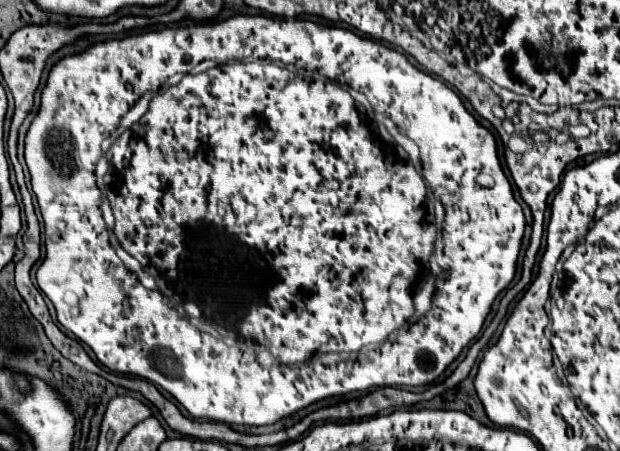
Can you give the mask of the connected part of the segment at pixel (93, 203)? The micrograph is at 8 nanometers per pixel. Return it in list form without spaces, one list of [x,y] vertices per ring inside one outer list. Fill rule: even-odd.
[[[233,16],[233,18],[229,18],[229,20],[225,20],[225,22],[209,22],[209,24],[193,24],[193,26],[185,26],[185,28],[165,28],[165,30],[161,30],[161,32],[147,32],[147,34],[131,34],[131,36],[129,36],[129,38],[123,38],[123,40],[109,40],[109,42],[103,42],[103,44],[95,44],[95,46],[91,46],[91,48],[89,48],[89,50],[87,50],[87,52],[83,52],[83,54],[81,54],[81,56],[67,56],[67,58],[65,58],[65,60],[59,60],[59,62],[57,62],[57,64],[55,64],[55,66],[53,66],[53,70],[51,70],[51,74],[49,74],[49,80],[47,80],[47,86],[45,86],[45,88],[43,88],[43,94],[41,94],[41,108],[39,108],[39,112],[37,112],[37,116],[35,116],[35,120],[33,120],[33,122],[31,122],[31,128],[29,128],[29,132],[27,132],[27,138],[25,138],[25,162],[27,162],[27,168],[29,168],[29,174],[31,174],[31,188],[33,188],[33,192],[35,192],[35,196],[37,196],[37,202],[39,202],[39,208],[41,208],[41,216],[43,216],[43,226],[45,226],[45,260],[43,260],[43,262],[41,262],[41,266],[39,266],[39,268],[37,268],[37,274],[35,274],[35,278],[37,278],[37,284],[39,284],[39,288],[41,288],[41,292],[43,292],[43,294],[45,294],[45,296],[47,296],[47,298],[49,298],[49,300],[51,300],[51,302],[53,302],[53,306],[55,306],[55,310],[57,310],[57,320],[59,320],[59,324],[61,324],[61,326],[63,326],[63,328],[65,328],[65,330],[69,330],[69,332],[73,332],[73,336],[75,336],[75,338],[77,338],[77,340],[81,340],[81,342],[85,342],[85,344],[87,344],[87,346],[89,346],[89,348],[91,348],[91,350],[93,350],[93,352],[95,352],[95,356],[97,356],[97,360],[99,360],[99,362],[101,362],[101,364],[103,364],[103,366],[107,366],[107,368],[109,368],[109,370],[113,370],[113,372],[119,372],[119,374],[131,374],[131,376],[139,376],[139,378],[143,378],[143,380],[149,380],[149,382],[151,382],[151,384],[155,384],[155,386],[161,386],[161,388],[163,388],[163,390],[167,390],[167,392],[169,392],[169,394],[171,394],[171,396],[173,396],[173,398],[175,398],[175,400],[177,400],[177,402],[179,402],[179,404],[181,404],[181,406],[183,406],[183,408],[185,408],[185,410],[187,410],[187,412],[189,412],[189,414],[191,414],[191,416],[193,416],[193,418],[197,418],[197,420],[203,420],[203,418],[205,418],[205,420],[217,420],[217,422],[225,422],[225,424],[247,424],[247,426],[265,426],[265,424],[275,424],[275,422],[277,422],[277,420],[281,420],[281,418],[285,418],[285,416],[289,416],[289,414],[293,414],[293,412],[297,412],[297,410],[303,410],[303,408],[307,408],[307,406],[309,406],[309,404],[315,404],[315,402],[319,402],[319,400],[323,400],[323,398],[331,398],[331,396],[345,396],[345,394],[351,394],[351,392],[365,392],[365,390],[371,390],[371,388],[381,388],[381,386],[397,386],[397,388],[399,388],[399,386],[421,386],[421,384],[429,384],[429,382],[433,382],[433,380],[435,380],[435,378],[437,378],[437,376],[441,376],[441,372],[443,372],[443,370],[445,370],[445,368],[447,368],[447,366],[449,366],[449,364],[451,364],[451,362],[453,362],[453,360],[455,360],[455,358],[457,358],[457,356],[459,356],[459,354],[461,354],[461,350],[463,350],[463,348],[465,348],[465,346],[467,346],[467,344],[469,344],[469,342],[471,342],[471,340],[473,340],[473,338],[475,338],[475,336],[477,336],[477,334],[479,334],[479,330],[481,330],[481,326],[483,326],[483,322],[485,322],[485,318],[487,318],[487,314],[489,314],[489,310],[491,310],[491,304],[493,304],[493,300],[495,300],[495,298],[497,298],[497,296],[499,296],[499,292],[501,292],[501,290],[505,290],[505,288],[507,288],[507,286],[509,286],[509,284],[511,284],[511,280],[513,280],[513,276],[515,276],[515,266],[517,266],[517,256],[519,256],[519,248],[521,248],[521,238],[523,238],[523,232],[525,232],[525,216],[523,216],[523,210],[521,210],[521,206],[519,206],[519,204],[517,204],[517,200],[515,200],[515,198],[513,198],[513,190],[511,190],[511,184],[509,184],[509,180],[507,180],[507,176],[505,176],[505,174],[503,174],[503,168],[501,168],[501,162],[499,162],[499,158],[497,158],[497,144],[495,144],[495,138],[493,138],[493,134],[491,134],[491,132],[489,132],[489,130],[485,130],[485,128],[483,128],[483,126],[481,126],[481,124],[479,124],[479,122],[477,122],[477,120],[475,120],[475,118],[473,118],[473,116],[471,116],[471,114],[469,114],[469,112],[467,112],[467,110],[465,110],[465,106],[463,106],[463,102],[461,102],[461,98],[459,98],[459,96],[457,96],[457,94],[455,94],[455,92],[453,92],[453,90],[451,90],[451,88],[447,88],[447,86],[445,86],[445,84],[443,84],[443,82],[441,82],[441,80],[437,80],[437,78],[433,78],[433,76],[429,76],[429,74],[425,74],[425,72],[421,72],[421,70],[419,70],[419,68],[415,68],[415,66],[413,66],[413,64],[411,64],[411,62],[409,62],[409,60],[407,60],[407,58],[405,58],[405,56],[403,56],[403,54],[401,54],[401,52],[397,52],[397,50],[393,50],[393,48],[387,48],[387,46],[383,46],[383,44],[379,44],[379,42],[373,42],[373,40],[369,40],[369,38],[359,38],[359,36],[355,36],[355,34],[353,34],[353,32],[349,32],[349,30],[343,30],[343,28],[333,28],[333,26],[327,26],[327,28],[325,28],[325,26],[319,26],[319,24],[315,24],[315,22],[309,22],[309,20],[293,20],[293,18],[291,18],[291,20],[275,20],[275,18],[267,18],[267,16]],[[247,58],[257,58],[257,60],[253,60],[253,62],[247,62],[247,64],[241,64],[241,62],[233,62],[233,60],[247,60]],[[267,60],[273,60],[273,62],[283,62],[283,64],[293,64],[293,66],[299,66],[299,68],[303,68],[303,70],[315,70],[315,72],[319,72],[319,74],[323,74],[323,76],[325,76],[325,78],[329,78],[329,80],[319,80],[319,78],[311,78],[311,76],[309,76],[309,74],[311,74],[311,72],[303,72],[303,70],[297,70],[297,68],[287,68],[287,66],[281,66],[281,64],[273,64],[273,62],[267,62]],[[189,72],[191,72],[191,73],[192,73],[192,74],[191,74],[191,76],[183,76],[183,80],[181,80],[181,82],[179,82],[179,84],[177,84],[177,86],[171,86],[171,88],[167,88],[167,90],[161,90],[161,92],[157,92],[157,94],[155,94],[155,96],[153,96],[153,95],[154,95],[154,93],[153,93],[153,92],[151,92],[151,90],[153,90],[153,88],[161,88],[161,86],[163,86],[163,84],[165,84],[165,82],[167,82],[167,80],[169,80],[169,78],[171,78],[171,76],[173,76],[173,74],[189,74]],[[331,80],[335,80],[335,82],[339,82],[339,84],[343,84],[343,86],[349,86],[349,88],[355,88],[355,90],[361,90],[361,92],[363,92],[363,94],[365,94],[365,96],[367,96],[367,100],[369,100],[369,102],[371,102],[371,106],[373,106],[373,110],[375,110],[375,112],[377,112],[377,114],[383,114],[383,116],[387,116],[387,118],[391,118],[391,120],[393,120],[393,122],[395,122],[395,126],[397,126],[397,128],[399,128],[399,130],[401,130],[401,132],[405,132],[405,134],[407,134],[407,136],[409,136],[409,138],[411,138],[411,140],[413,140],[413,142],[415,142],[415,144],[417,144],[417,146],[419,146],[419,166],[421,166],[421,174],[423,174],[423,178],[425,178],[425,182],[427,182],[427,186],[429,186],[429,190],[431,190],[431,192],[433,192],[433,194],[435,194],[435,198],[437,198],[437,199],[435,199],[435,200],[434,200],[434,196],[433,196],[433,195],[432,195],[432,196],[431,196],[431,192],[429,192],[429,193],[428,193],[428,194],[427,194],[427,195],[426,195],[426,201],[427,201],[427,204],[432,204],[432,206],[433,206],[433,211],[434,211],[434,216],[435,216],[435,219],[434,219],[434,220],[435,220],[435,222],[431,222],[431,218],[429,218],[429,216],[427,216],[427,204],[425,204],[425,182],[423,182],[423,178],[421,178],[421,176],[419,176],[419,172],[417,172],[417,170],[415,170],[415,168],[413,168],[413,164],[411,164],[411,162],[409,162],[409,160],[407,160],[407,154],[405,154],[405,150],[403,150],[403,148],[399,148],[399,146],[395,146],[395,144],[393,144],[393,142],[387,142],[387,140],[385,140],[385,136],[389,136],[389,132],[387,132],[387,130],[385,130],[385,128],[381,128],[381,132],[379,132],[379,130],[377,130],[377,128],[371,128],[371,122],[369,122],[369,120],[367,120],[367,118],[365,118],[365,116],[361,116],[361,114],[359,114],[359,112],[357,112],[357,110],[355,110],[355,104],[353,104],[353,98],[351,98],[351,96],[349,96],[349,92],[347,92],[347,90],[345,90],[345,88],[343,88],[343,86],[339,86],[339,84],[335,84],[335,82],[331,82]],[[95,164],[96,164],[96,166],[108,166],[108,167],[109,167],[109,188],[111,188],[111,190],[113,190],[113,192],[115,192],[115,200],[113,200],[113,202],[111,202],[111,206],[113,206],[113,212],[112,212],[112,208],[111,208],[111,206],[110,206],[110,203],[109,203],[109,201],[108,201],[108,200],[107,200],[107,199],[106,199],[106,198],[104,198],[104,201],[102,201],[102,204],[101,204],[101,198],[103,198],[103,196],[101,196],[101,190],[99,190],[99,188],[97,188],[97,182],[95,182]],[[273,172],[275,172],[275,174],[279,174],[279,176],[277,176],[277,178],[275,178],[275,180],[271,180],[271,182],[267,182],[267,184],[265,184],[265,186],[263,186],[263,188],[259,188],[259,190],[257,190],[257,192],[255,192],[255,190],[253,190],[253,192],[245,192],[245,190],[241,190],[241,188],[237,188],[237,186],[235,186],[235,190],[233,190],[233,188],[231,188],[231,186],[229,186],[229,188],[227,188],[227,190],[225,190],[225,192],[223,192],[223,184],[225,184],[225,182],[227,182],[227,178],[231,178],[231,174],[263,174],[263,178],[265,178],[265,174],[267,174],[267,176],[269,176],[269,174],[273,174]],[[211,196],[217,196],[217,206],[215,206],[215,204],[213,204],[213,206],[211,206],[211,204],[209,204],[209,202],[211,202],[211,200],[213,200],[213,198],[211,198]],[[427,260],[429,260],[429,268],[428,268],[428,269],[427,269],[427,271],[426,271],[426,272],[425,272],[425,273],[424,273],[424,274],[423,274],[423,275],[422,275],[422,276],[421,276],[421,277],[422,277],[422,280],[421,280],[421,283],[420,283],[420,284],[419,284],[419,286],[418,286],[418,288],[417,288],[417,290],[416,290],[416,291],[415,291],[415,294],[413,294],[413,286],[415,286],[415,282],[417,282],[417,278],[419,278],[419,272],[421,272],[421,270],[423,270],[423,268],[427,268]],[[161,294],[165,294],[165,296],[167,296],[167,298],[171,298],[171,300],[173,300],[173,302],[175,302],[175,304],[177,304],[177,306],[175,306],[175,308],[177,308],[177,310],[179,310],[179,312],[181,312],[181,310],[185,310],[185,308],[187,308],[187,306],[189,306],[189,304],[193,304],[193,306],[195,306],[195,310],[197,310],[197,314],[195,314],[195,316],[193,316],[193,314],[189,314],[189,312],[187,312],[187,316],[189,316],[189,320],[191,320],[191,324],[189,324],[189,320],[185,320],[185,316],[181,316],[181,314],[179,314],[179,312],[177,312],[177,310],[175,310],[175,308],[173,308],[173,304],[169,304],[169,300],[165,300],[165,296],[161,296]],[[413,302],[414,302],[414,306],[415,306],[415,314],[414,314],[414,318],[416,318],[416,320],[413,320],[413,322],[411,322],[411,324],[407,324],[407,328],[403,328],[403,330],[397,330],[397,328],[401,328],[401,326],[403,326],[403,324],[405,324],[405,322],[407,322],[407,318],[411,318],[411,316],[413,316]],[[193,324],[203,324],[203,326],[205,326],[205,328],[209,328],[209,332],[203,332],[203,330],[199,330],[199,328],[197,328],[197,326],[193,326]],[[249,342],[255,342],[255,344],[259,344],[259,348],[263,348],[263,350],[269,350],[269,352],[271,352],[271,356],[273,356],[273,358],[275,358],[275,360],[277,360],[277,364],[273,364],[273,366],[269,366],[269,368],[267,368],[267,366],[263,366],[263,364],[259,364],[259,362],[257,362],[257,350],[253,350],[253,348],[249,348]],[[367,344],[379,344],[379,346],[377,346],[377,348],[371,348],[371,350],[369,350],[369,352],[365,352],[365,354],[359,354],[359,356],[357,356],[357,358],[347,358],[347,360],[339,360],[339,362],[327,362],[327,360],[323,360],[323,354],[331,354],[331,352],[335,352],[335,354],[339,354],[339,352],[359,352],[359,350],[361,350],[361,348],[363,348],[363,346],[367,346]]]

